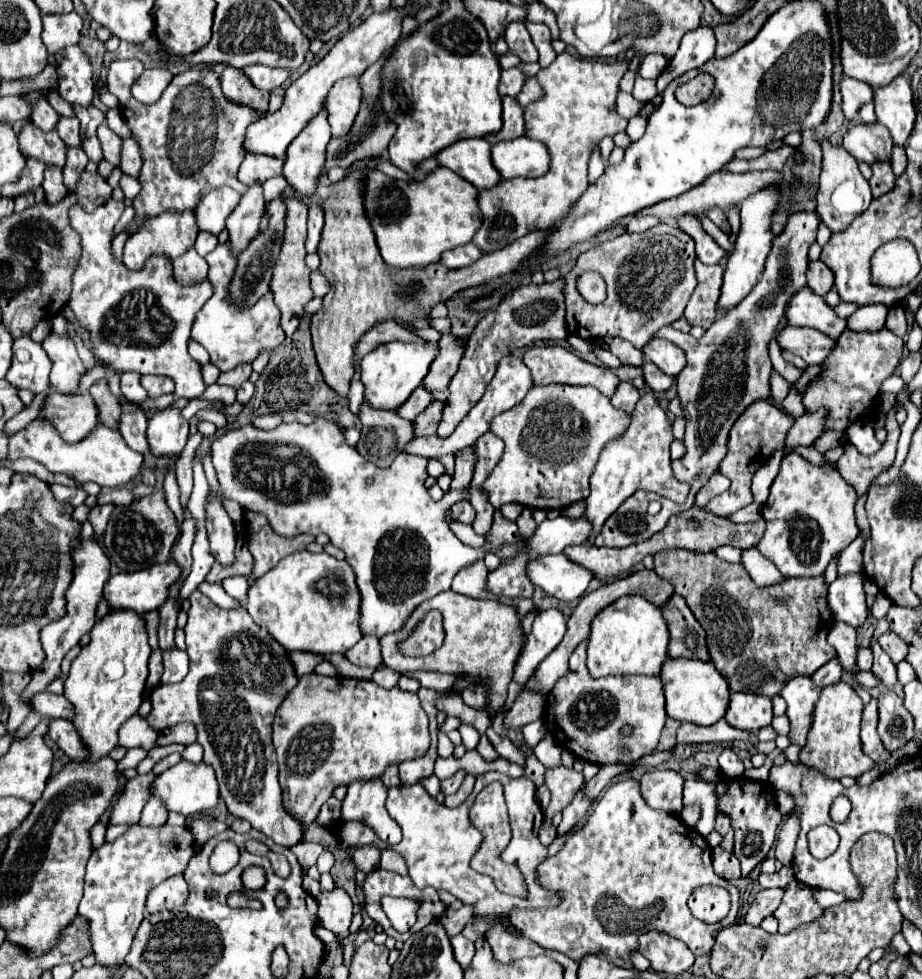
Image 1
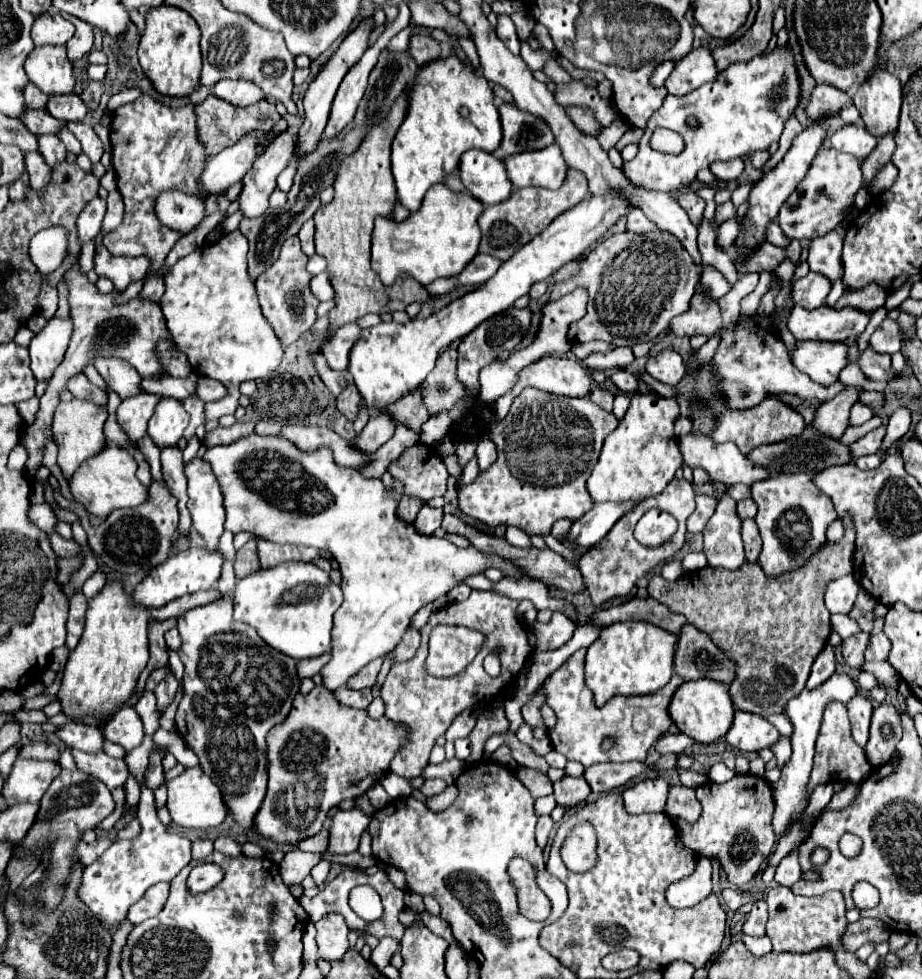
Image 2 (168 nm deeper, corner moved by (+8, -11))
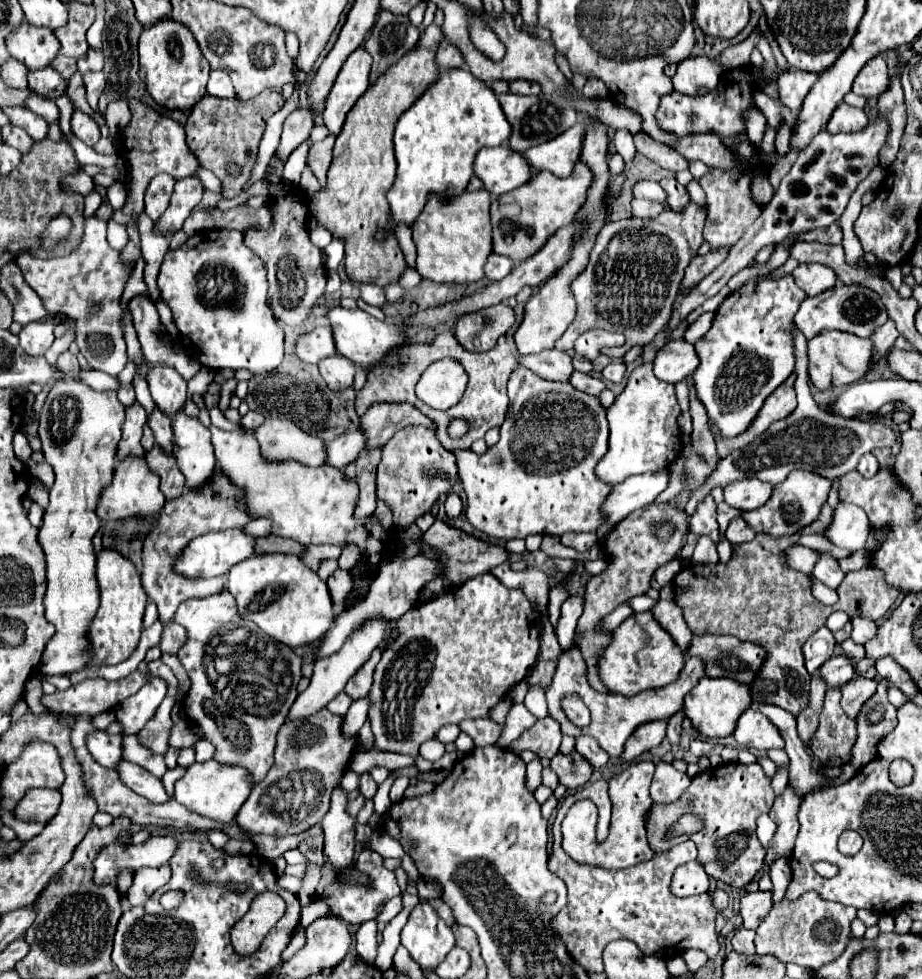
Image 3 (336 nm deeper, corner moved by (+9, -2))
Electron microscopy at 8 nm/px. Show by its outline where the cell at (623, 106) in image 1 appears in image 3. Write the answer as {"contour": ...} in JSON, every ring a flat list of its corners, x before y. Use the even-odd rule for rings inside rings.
{"contour":[[513,80,513,82,509,82,509,92,511,92,511,94,525,94,525,96,531,96,531,94,539,94,541,88,539,88,537,82]]}

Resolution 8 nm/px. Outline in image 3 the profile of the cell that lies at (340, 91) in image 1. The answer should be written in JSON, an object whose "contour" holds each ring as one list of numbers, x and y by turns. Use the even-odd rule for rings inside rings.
{"contour":[[359,46,355,52,349,54,345,64,341,66,337,80,325,100,323,120,331,134,339,134,345,122,347,112,353,108,359,96,369,86,369,70,371,70,371,54]]}

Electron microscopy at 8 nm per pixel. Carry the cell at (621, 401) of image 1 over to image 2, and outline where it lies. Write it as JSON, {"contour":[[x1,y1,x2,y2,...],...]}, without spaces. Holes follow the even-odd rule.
{"contour":[[594,389,590,393,590,399,596,401,596,405,602,407,604,411,612,413,612,403,614,403,614,393,612,391,608,391,608,389]]}

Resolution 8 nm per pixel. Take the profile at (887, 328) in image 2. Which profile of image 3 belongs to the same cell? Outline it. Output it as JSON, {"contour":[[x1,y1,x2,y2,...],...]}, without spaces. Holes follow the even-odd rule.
{"contour":[[893,320,885,322,885,326,881,326,881,330,877,330,877,334,873,334,871,340,873,340,873,344,877,346,877,348,875,348,875,360,879,360,889,348,893,348,897,336,899,336,899,332,897,332]]}

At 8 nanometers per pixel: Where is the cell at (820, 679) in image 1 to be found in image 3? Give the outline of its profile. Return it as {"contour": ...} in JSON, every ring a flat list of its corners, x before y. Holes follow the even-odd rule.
{"contour":[[829,628,817,630,805,644,803,644,803,656,805,656,805,668,809,674,815,674,823,662,827,662,833,656,835,638]]}

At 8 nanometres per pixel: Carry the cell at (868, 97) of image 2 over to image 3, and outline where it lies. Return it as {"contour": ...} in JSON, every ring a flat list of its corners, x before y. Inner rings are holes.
{"contour":[[883,56,871,58,863,68,861,74,857,74,853,82,853,92,865,98,877,98,881,92,889,88,889,76,887,76,887,62]]}

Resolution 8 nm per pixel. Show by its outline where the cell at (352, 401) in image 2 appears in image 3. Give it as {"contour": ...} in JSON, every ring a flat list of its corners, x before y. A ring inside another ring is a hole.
{"contour":[[341,354,323,358,317,366,319,366,319,372,321,372,323,380,329,384,331,390,343,390,343,388,353,384,355,364,347,358,343,358]]}

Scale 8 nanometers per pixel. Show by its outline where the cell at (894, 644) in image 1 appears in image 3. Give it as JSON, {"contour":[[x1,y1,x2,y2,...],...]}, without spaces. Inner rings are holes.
{"contour":[[853,618,851,620,851,624,853,624,853,632,851,632,851,640,855,642,855,644,865,644,865,642,869,642,871,638,875,638,875,634,877,634,877,624,873,622,873,620,867,620,867,618]]}

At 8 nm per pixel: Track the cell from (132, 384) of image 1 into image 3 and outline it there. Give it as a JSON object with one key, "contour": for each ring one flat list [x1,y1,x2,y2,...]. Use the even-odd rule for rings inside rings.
{"contour":[[93,214,85,218,81,242,77,244,75,250,71,250,71,254,63,258,43,260,39,256,23,252,17,256,15,262,21,268,25,282,41,296,43,306,51,316,69,316,77,320,79,336,75,338,75,342,79,344,79,352,85,356,87,364,93,370,117,376,127,364,127,346,119,324,121,320,119,300,131,270,127,270,121,264,119,252,107,244,105,230,107,230,105,220],[91,306,99,306,95,314,89,312]]}

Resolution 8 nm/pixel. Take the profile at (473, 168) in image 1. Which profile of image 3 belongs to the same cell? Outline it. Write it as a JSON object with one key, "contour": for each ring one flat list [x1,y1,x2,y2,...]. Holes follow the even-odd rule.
{"contour":[[505,144,497,148,485,148,477,154,475,176,483,180,485,188,493,196,501,196,529,182,533,172,523,154]]}

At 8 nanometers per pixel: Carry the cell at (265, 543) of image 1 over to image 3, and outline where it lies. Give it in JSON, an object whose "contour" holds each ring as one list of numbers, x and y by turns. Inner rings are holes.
{"contour":[[309,546,309,554,305,554,305,564,317,572,319,570,319,562,321,558,339,558,341,554,341,548,339,546]]}

